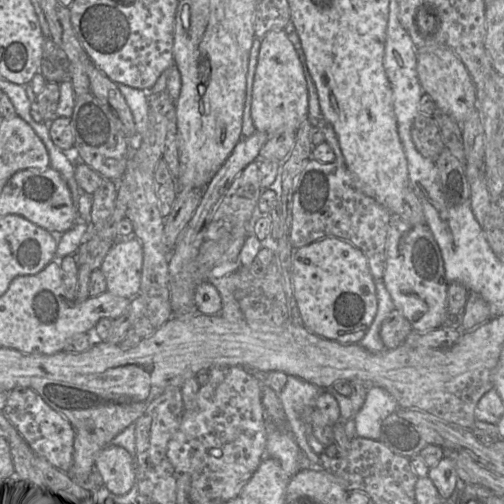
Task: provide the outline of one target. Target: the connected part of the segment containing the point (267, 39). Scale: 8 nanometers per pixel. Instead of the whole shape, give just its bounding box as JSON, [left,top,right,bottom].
[251,30,308,135]

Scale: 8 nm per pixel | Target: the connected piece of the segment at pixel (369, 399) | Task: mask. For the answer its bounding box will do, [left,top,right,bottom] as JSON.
[353,387,399,440]

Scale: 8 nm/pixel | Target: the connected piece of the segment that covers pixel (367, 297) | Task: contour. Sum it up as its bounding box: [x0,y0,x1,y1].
[292,237,378,344]

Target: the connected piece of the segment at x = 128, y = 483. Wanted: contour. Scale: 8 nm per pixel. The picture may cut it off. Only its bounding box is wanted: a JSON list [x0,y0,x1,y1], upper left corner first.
[94,447,135,497]

